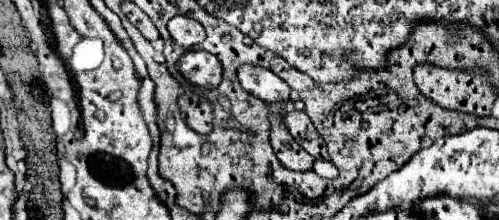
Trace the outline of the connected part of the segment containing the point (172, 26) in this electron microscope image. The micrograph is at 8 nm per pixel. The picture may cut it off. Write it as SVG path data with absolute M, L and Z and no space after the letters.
M175 16L175 18L169 20L167 28L169 28L169 34L171 34L173 42L179 44L185 50L189 50L191 46L195 46L195 44L199 44L199 42L205 40L203 26L197 20L193 20L193 18Z

